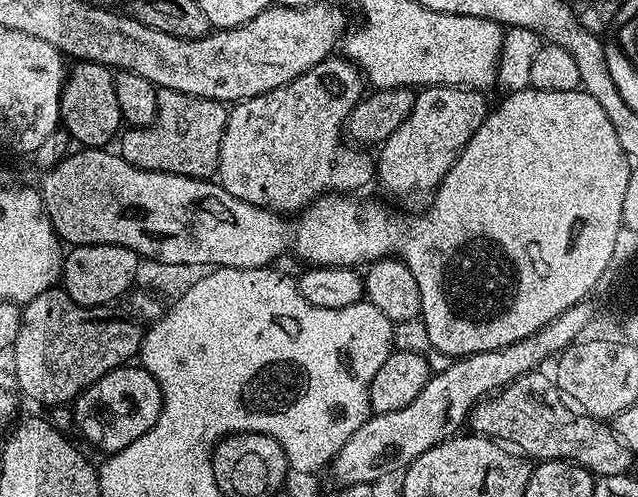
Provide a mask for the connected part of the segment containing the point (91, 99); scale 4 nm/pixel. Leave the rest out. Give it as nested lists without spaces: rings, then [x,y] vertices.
[[[79,62],[74,65],[75,69],[66,73],[63,82],[63,93],[59,99],[59,115],[62,127],[67,127],[67,132],[79,143],[79,146],[88,148],[103,148],[116,139],[121,128],[121,117],[117,106],[117,94],[115,93],[115,78],[110,67],[90,62]]]

